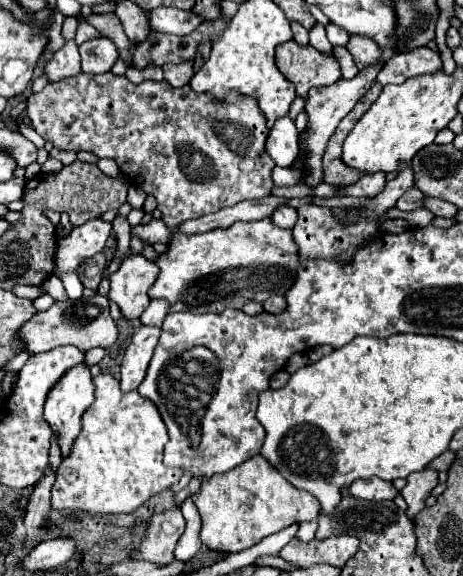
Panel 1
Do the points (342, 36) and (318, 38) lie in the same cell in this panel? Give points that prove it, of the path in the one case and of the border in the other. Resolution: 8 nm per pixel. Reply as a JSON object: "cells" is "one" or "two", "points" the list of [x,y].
{"cells":"two","points":[[325,27],[328,40],[331,42],[331,45],[334,46]]}

